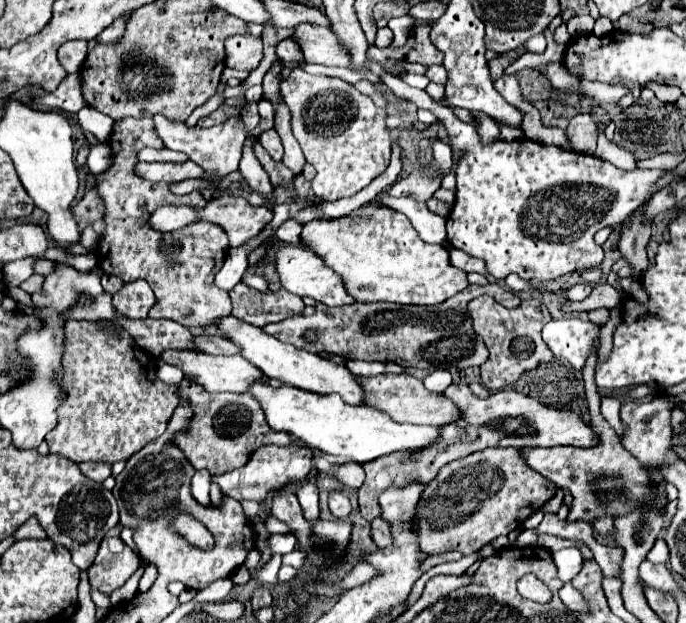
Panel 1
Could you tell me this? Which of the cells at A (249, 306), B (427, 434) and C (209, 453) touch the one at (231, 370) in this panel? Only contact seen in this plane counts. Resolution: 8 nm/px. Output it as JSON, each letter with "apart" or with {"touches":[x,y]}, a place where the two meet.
{"A":"apart","B":{"touches":[256,381]},"C":{"touches":[213,392]}}

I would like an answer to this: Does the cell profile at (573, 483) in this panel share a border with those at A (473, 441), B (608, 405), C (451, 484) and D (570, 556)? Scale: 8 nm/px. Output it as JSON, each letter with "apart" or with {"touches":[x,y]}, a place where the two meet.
{"A":{"touches":[568,445]},"B":{"touches":[607,420]},"C":{"touches":[536,470]},"D":"apart"}

